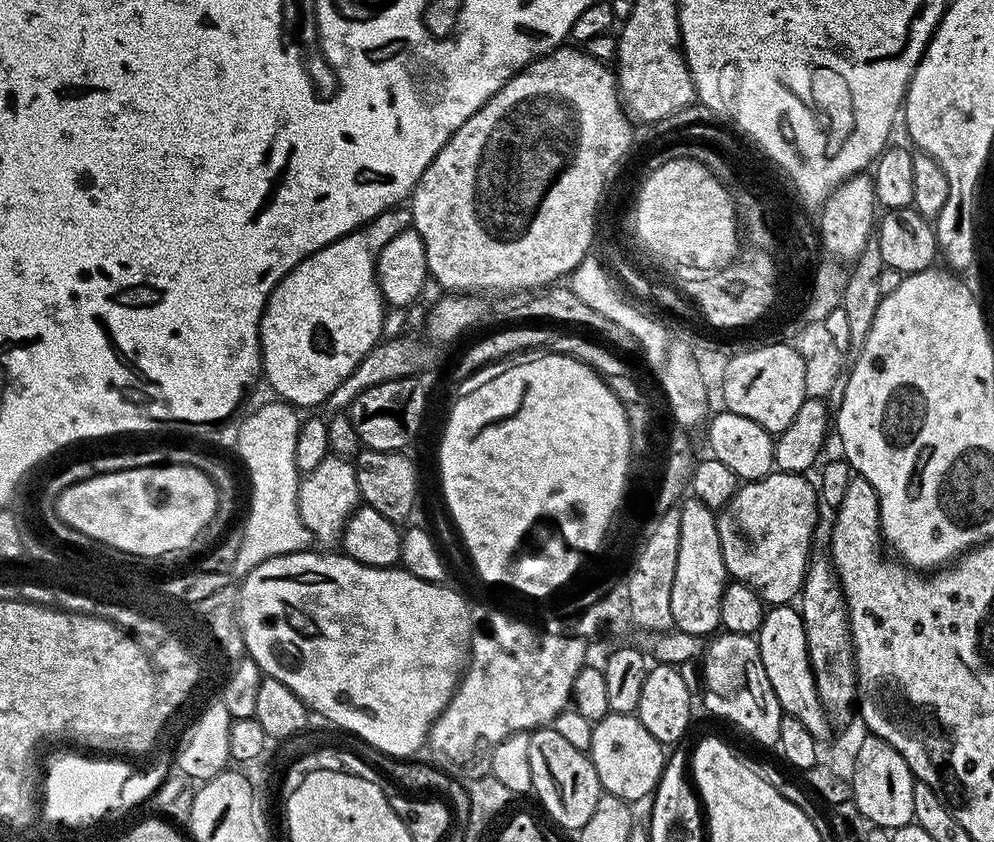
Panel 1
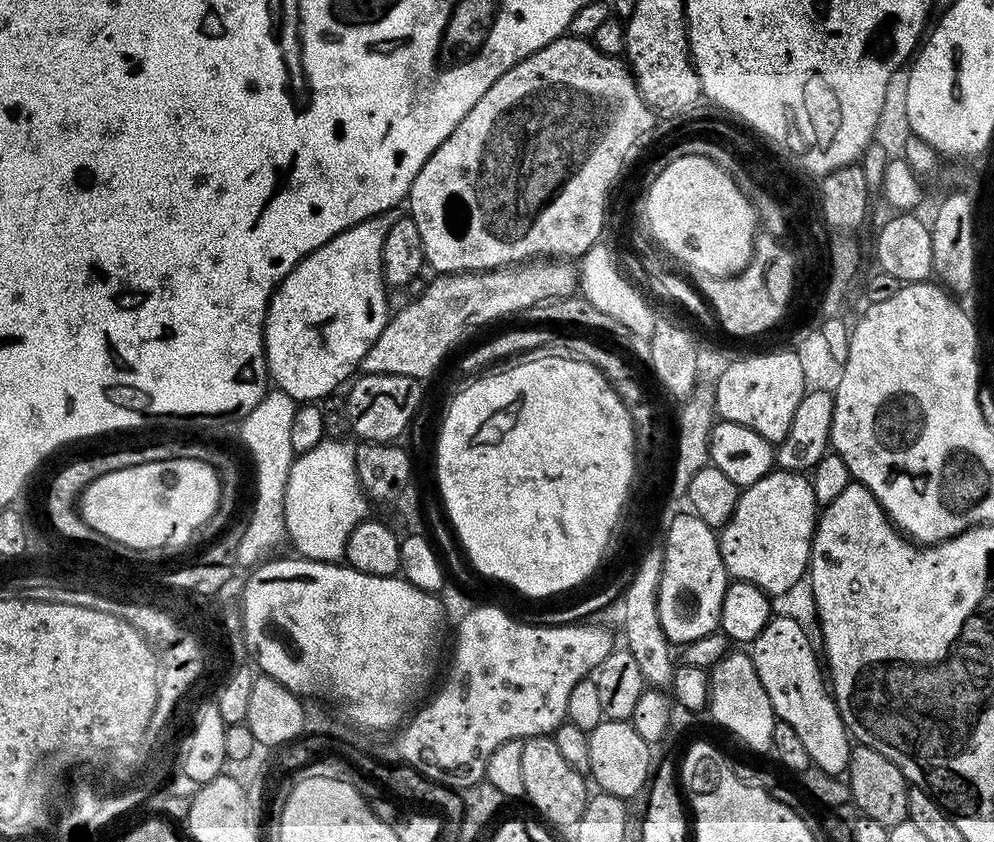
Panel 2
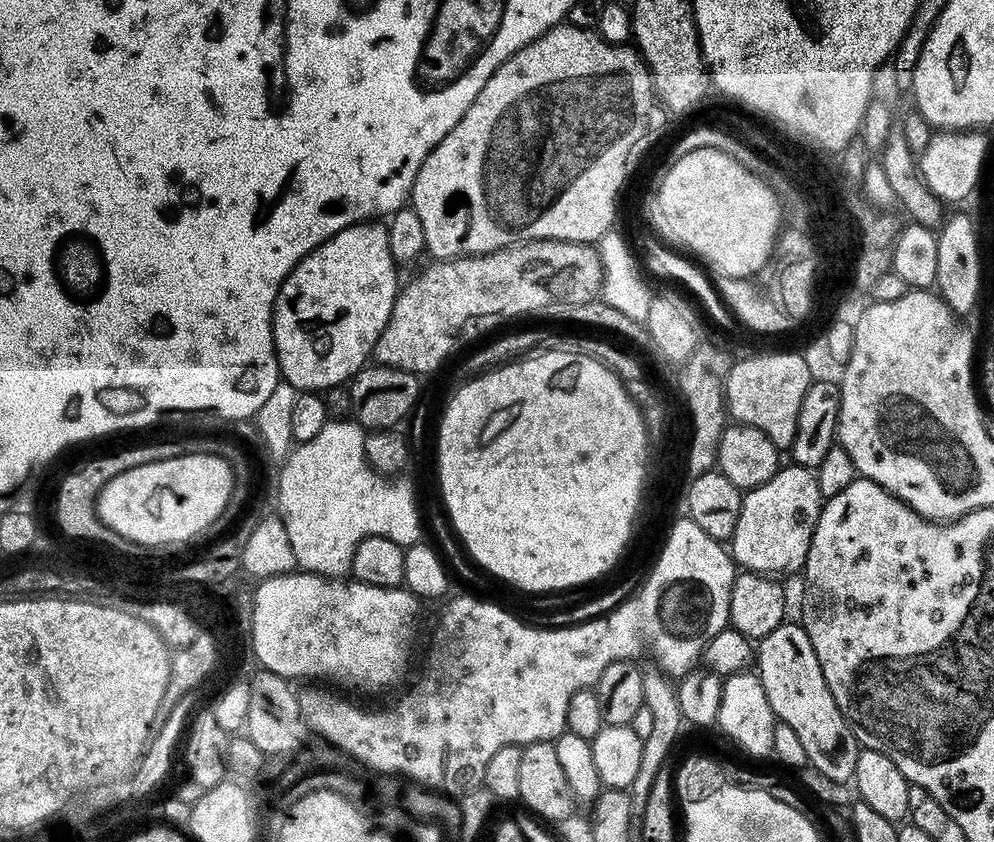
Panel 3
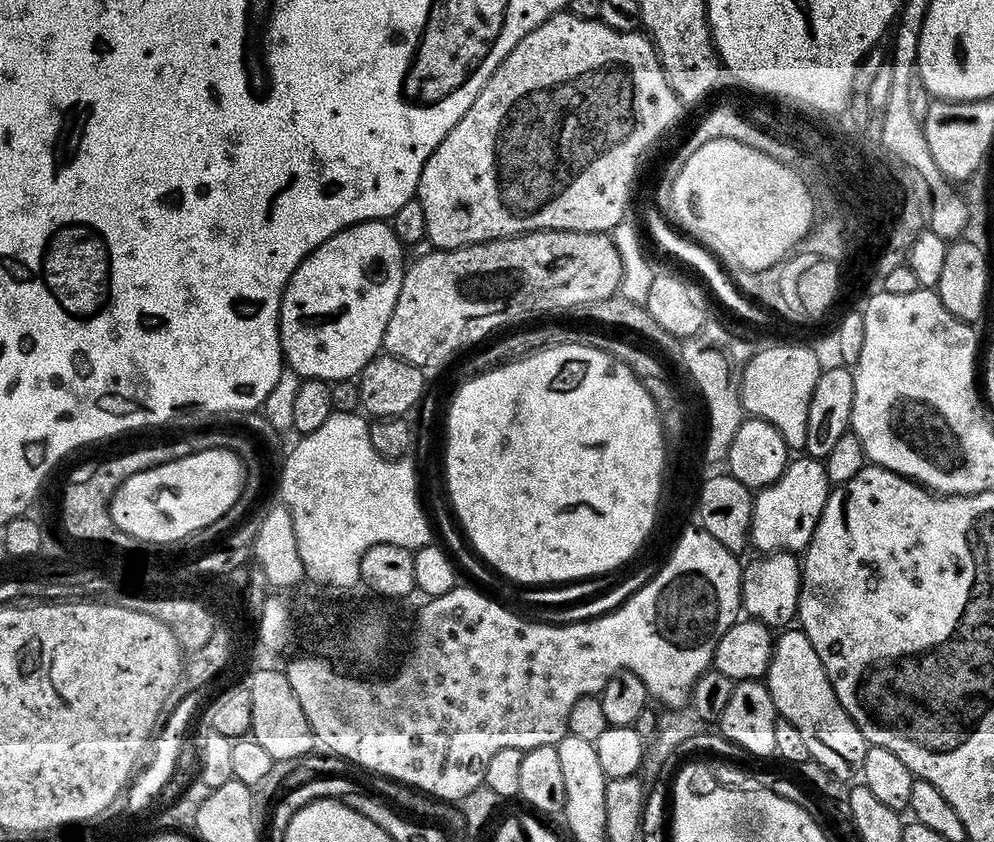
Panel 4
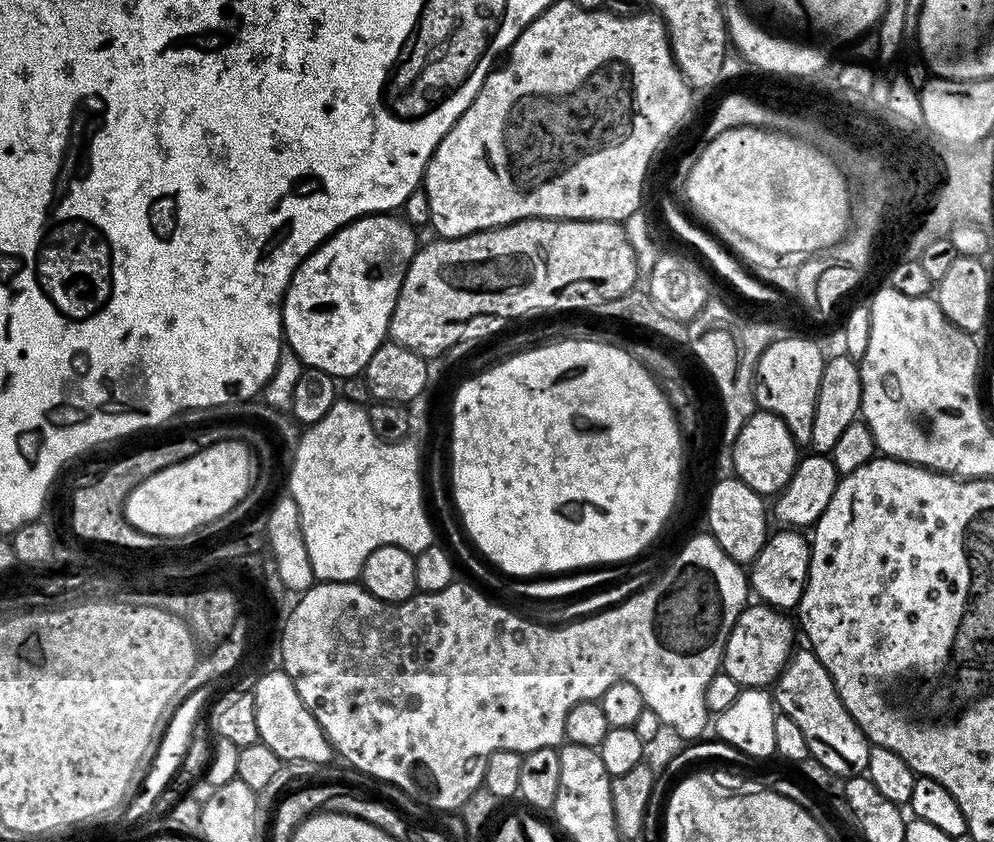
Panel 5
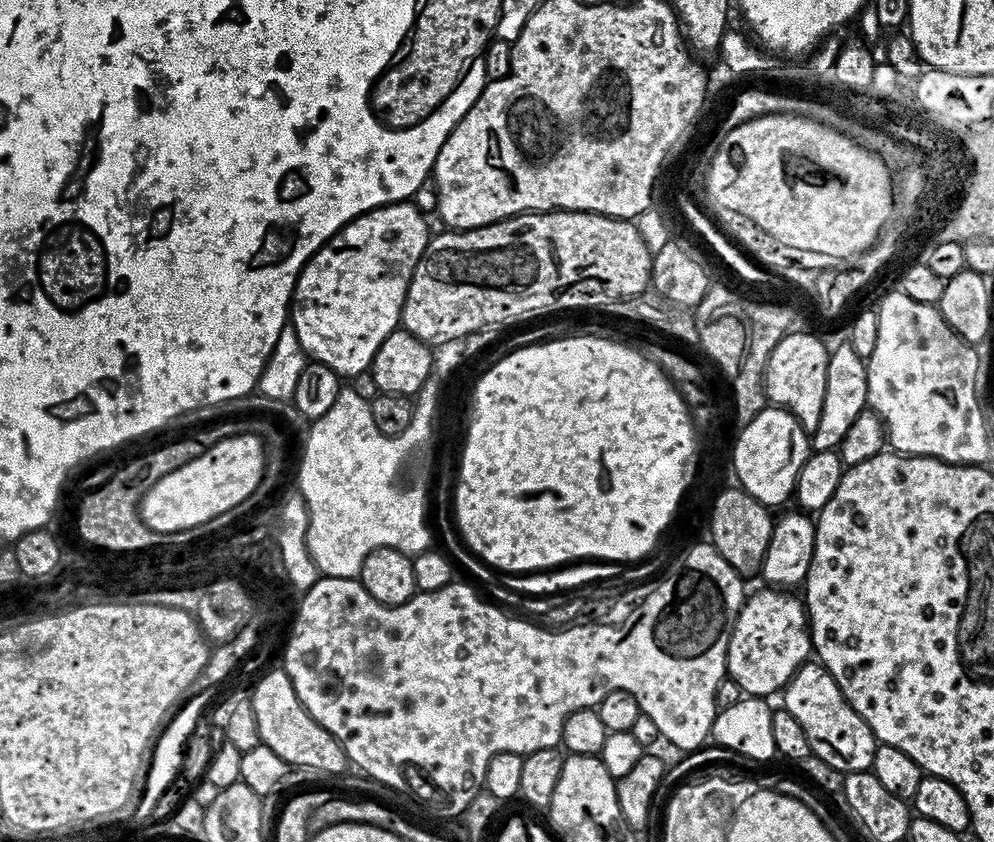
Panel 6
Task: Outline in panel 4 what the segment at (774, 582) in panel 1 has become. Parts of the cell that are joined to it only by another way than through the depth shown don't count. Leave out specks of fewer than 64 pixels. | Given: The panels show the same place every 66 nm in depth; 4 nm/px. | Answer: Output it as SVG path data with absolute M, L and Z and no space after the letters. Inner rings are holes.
M807 454L789 459L784 473L773 484L755 493L752 502L752 530L750 544L757 553L803 553L812 540L818 526L818 518L828 501L830 485L823 460L815 460Z

